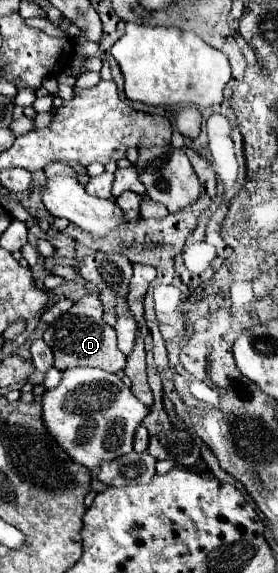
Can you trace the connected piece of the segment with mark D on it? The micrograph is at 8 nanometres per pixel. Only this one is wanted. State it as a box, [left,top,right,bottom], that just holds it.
[43,294,127,372]

